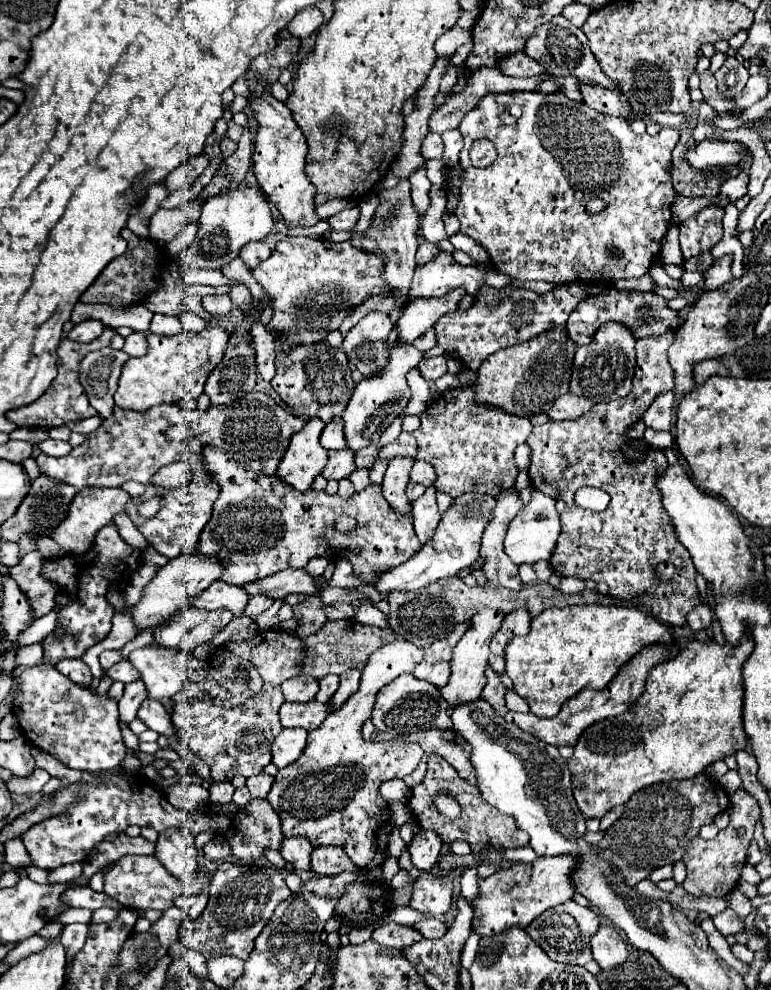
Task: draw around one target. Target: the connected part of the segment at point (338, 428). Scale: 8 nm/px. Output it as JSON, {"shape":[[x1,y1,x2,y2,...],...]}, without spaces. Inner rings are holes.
{"shape":[[333,418,329,424,325,424,319,442,325,446,325,450,343,450,347,446,345,434,343,434,343,420]]}

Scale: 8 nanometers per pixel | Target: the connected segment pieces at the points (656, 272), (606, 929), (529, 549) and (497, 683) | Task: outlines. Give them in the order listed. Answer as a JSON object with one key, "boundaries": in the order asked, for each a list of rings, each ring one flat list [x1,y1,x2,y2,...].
{"boundaries":[[[657,264,651,268,651,278,655,284,661,284,661,286,673,286,673,288,681,288,679,286,679,280,671,280,665,270,663,270,663,264]],[[601,924,591,938,593,958,601,968,615,968,627,958,627,944,617,928]],[[533,490,531,502,521,508,521,512,511,520,507,528,507,536,503,540,507,556,517,564,535,564,539,560,549,560,551,552,555,550,555,542,561,534,561,524,559,524,559,512,555,510,555,498,545,496,539,490]],[[489,666,485,671,487,677,487,683,480,695,480,698,487,701,495,712,499,712,501,716,507,714,507,708,505,708,505,686,501,684,501,678,499,675]]]}

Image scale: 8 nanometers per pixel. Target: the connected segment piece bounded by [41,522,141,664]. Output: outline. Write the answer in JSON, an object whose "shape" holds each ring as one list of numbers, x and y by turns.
{"shape":[[113,522,95,534,95,542,87,554,65,554,61,558,43,562,43,578,51,578,51,582,59,586,59,594,69,598,67,606,57,608,57,624,63,628,63,634,57,636,57,632,51,632,41,640,43,660,47,664,57,664,65,658,81,658,87,648,101,642,109,634,113,604,107,600,107,594,117,588,117,584,123,584,123,574,129,580,129,576,139,570,139,562,139,550,129,546,119,536,119,530]]}

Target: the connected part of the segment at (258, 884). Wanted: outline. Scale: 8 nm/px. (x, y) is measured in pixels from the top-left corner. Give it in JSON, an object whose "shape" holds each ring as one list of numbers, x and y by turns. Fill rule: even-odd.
{"shape":[[223,862,209,884,209,902,203,914,195,920,185,920,179,928,179,938,185,948,201,952,207,960,225,954,247,960,253,950,255,938,269,922,275,908,291,894,293,892,285,886,283,874,277,872,277,868,239,866]]}

